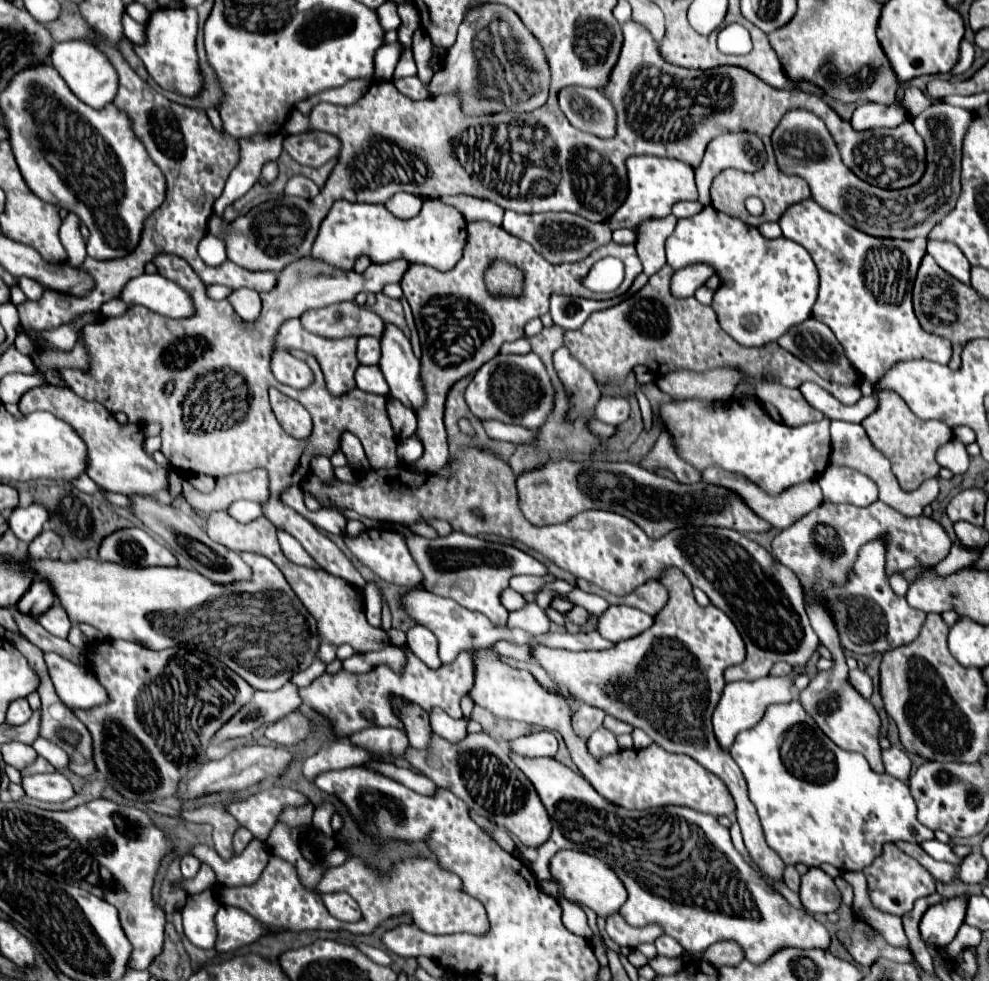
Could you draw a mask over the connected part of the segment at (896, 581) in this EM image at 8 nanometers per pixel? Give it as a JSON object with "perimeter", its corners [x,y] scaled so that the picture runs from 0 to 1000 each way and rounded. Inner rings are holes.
{"perimeter":[[[911,585],[901,587],[901,589],[899,589],[899,593],[901,593],[901,599],[903,599],[903,603],[905,603],[907,608],[915,608],[919,593],[917,593],[917,591],[915,591]]]}

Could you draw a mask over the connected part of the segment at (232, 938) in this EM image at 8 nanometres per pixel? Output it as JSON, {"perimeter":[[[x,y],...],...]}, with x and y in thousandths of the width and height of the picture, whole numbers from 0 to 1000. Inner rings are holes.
{"perimeter":[[[222,923],[218,933],[219,960],[217,967],[220,970],[237,970],[258,960],[264,954],[272,954],[272,946],[266,944],[262,938],[254,936],[250,930],[238,924]]]}

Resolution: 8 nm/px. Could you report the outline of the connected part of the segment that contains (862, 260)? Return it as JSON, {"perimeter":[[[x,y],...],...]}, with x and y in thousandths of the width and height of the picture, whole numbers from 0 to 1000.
{"perimeter":[[[820,202],[798,210],[790,220],[788,230],[794,243],[814,251],[820,259],[830,281],[822,322],[844,338],[856,365],[875,387],[885,391],[907,369],[915,367],[960,369],[962,349],[933,338],[921,310],[923,285],[929,267],[935,261],[935,243],[899,245],[877,241],[854,228],[848,220],[832,214]]]}

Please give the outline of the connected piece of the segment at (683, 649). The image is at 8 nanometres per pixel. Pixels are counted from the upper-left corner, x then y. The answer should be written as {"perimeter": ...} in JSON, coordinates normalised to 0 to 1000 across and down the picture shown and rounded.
{"perimeter":[[[672,579],[666,593],[674,599],[676,612],[660,628],[660,638],[646,648],[628,652],[620,661],[606,665],[579,665],[539,656],[537,667],[563,699],[569,699],[583,716],[608,722],[620,732],[650,744],[674,767],[695,769],[725,789],[745,820],[745,838],[759,877],[778,897],[792,899],[794,881],[774,860],[771,842],[755,811],[757,805],[751,787],[747,787],[737,767],[727,762],[719,742],[719,728],[733,701],[731,683],[753,673],[751,650],[731,622],[721,616],[705,616],[699,593],[687,579]]]}

